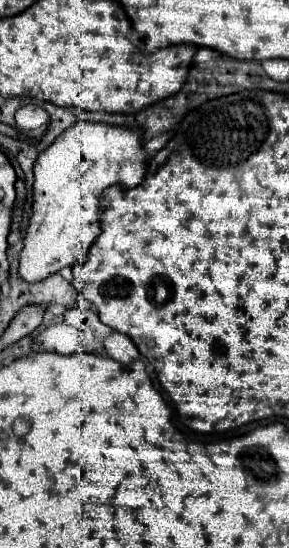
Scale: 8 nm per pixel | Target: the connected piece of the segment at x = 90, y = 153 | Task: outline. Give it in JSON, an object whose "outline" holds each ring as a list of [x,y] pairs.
{"outline":[[[79,121],[67,131],[63,131],[43,153],[39,153],[33,165],[33,205],[27,235],[23,239],[23,249],[19,253],[19,277],[29,283],[43,281],[45,277],[61,271],[63,267],[73,267],[87,259],[91,245],[101,235],[99,225],[99,197],[111,185],[135,187],[147,171],[147,153],[143,149],[143,129],[113,127],[105,123]]]}

